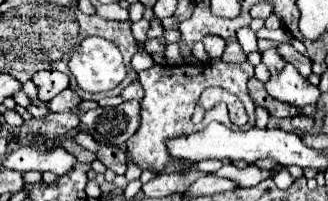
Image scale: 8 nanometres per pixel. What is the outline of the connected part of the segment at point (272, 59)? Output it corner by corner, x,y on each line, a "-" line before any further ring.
268,48
262,52
262,62
268,66
270,72
280,72
280,68
286,64
286,60
278,54
276,48

